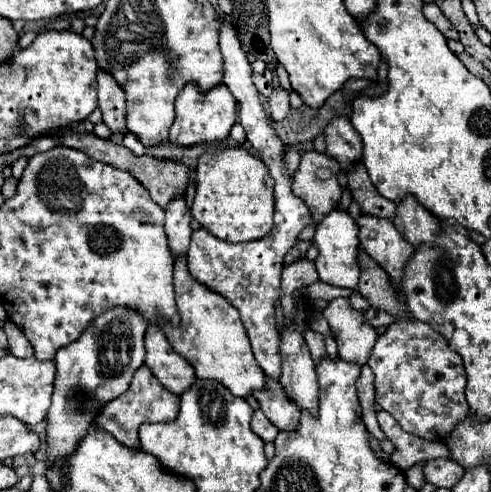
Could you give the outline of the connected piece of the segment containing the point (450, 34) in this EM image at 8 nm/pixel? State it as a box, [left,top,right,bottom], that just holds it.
[423,4,459,40]

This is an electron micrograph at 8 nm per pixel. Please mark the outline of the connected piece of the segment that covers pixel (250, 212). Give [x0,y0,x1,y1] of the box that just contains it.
[191,148,275,242]

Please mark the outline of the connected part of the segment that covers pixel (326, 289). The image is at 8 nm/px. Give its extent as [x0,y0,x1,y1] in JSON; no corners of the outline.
[307,282,351,302]

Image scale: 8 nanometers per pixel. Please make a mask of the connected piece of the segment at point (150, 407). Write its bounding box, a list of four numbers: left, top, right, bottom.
[95,366,179,450]

